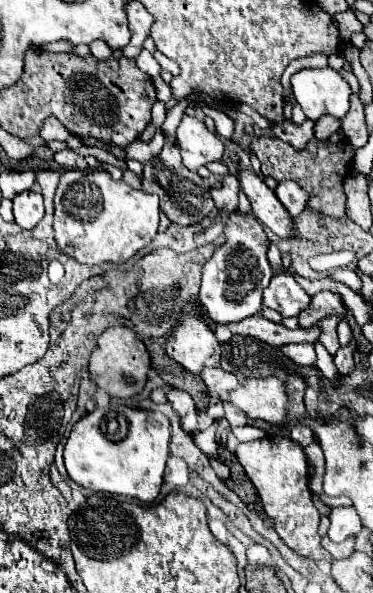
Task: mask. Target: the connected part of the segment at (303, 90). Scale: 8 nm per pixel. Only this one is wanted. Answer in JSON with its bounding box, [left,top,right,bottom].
[291,68,351,122]

